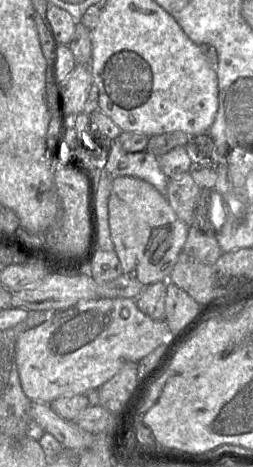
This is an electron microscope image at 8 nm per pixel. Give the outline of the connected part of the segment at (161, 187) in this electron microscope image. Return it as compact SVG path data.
M115 139L111 141L109 151L103 153L103 169L113 178L132 176L142 179L166 197L169 179L161 170L158 157L147 151L126 152Z

